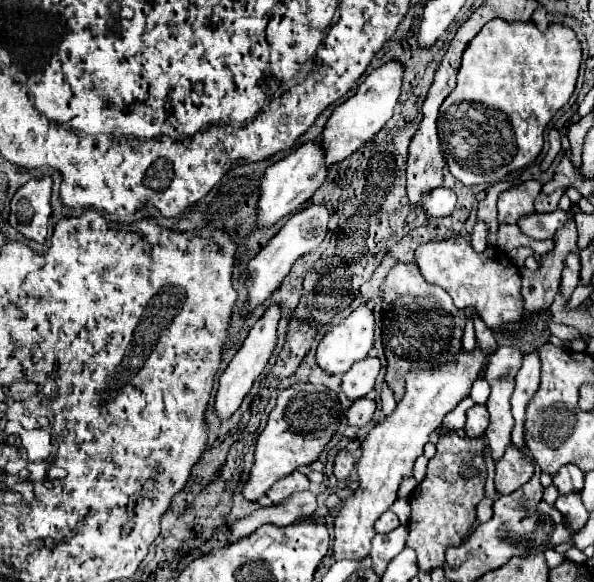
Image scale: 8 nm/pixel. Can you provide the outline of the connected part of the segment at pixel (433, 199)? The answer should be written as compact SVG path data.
M436 188L430 194L426 194L426 200L422 202L422 208L430 216L450 216L456 206L456 194L450 188Z

